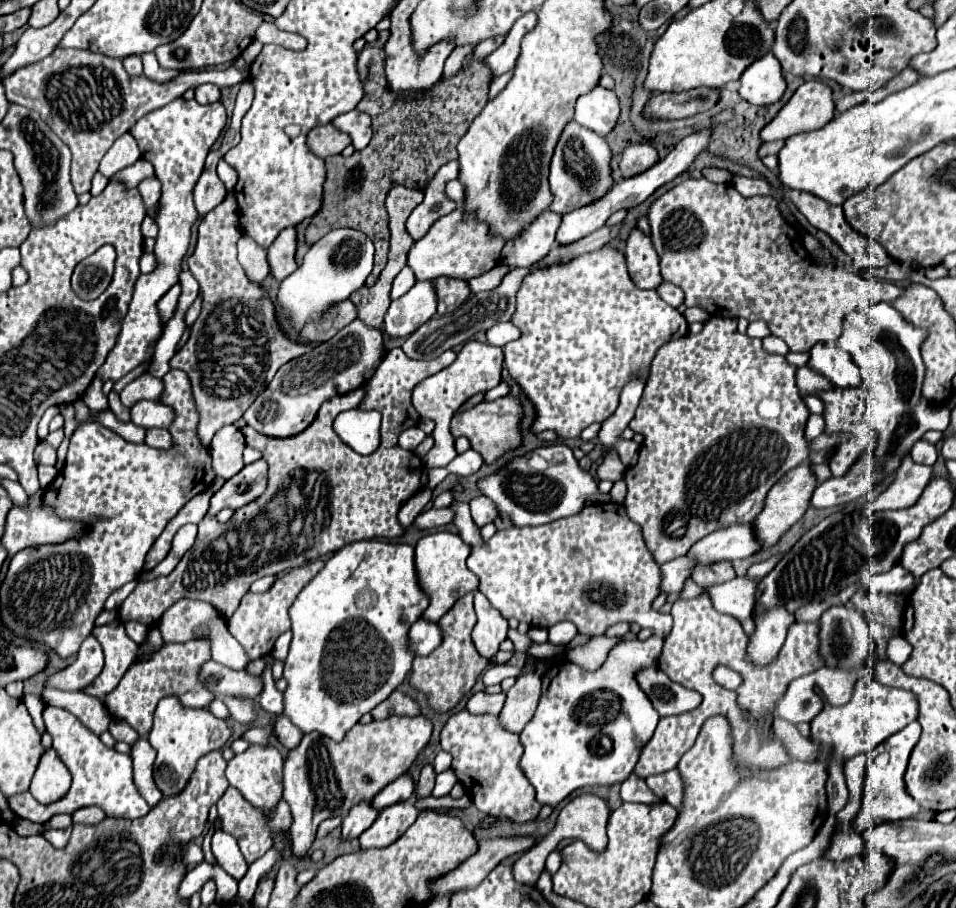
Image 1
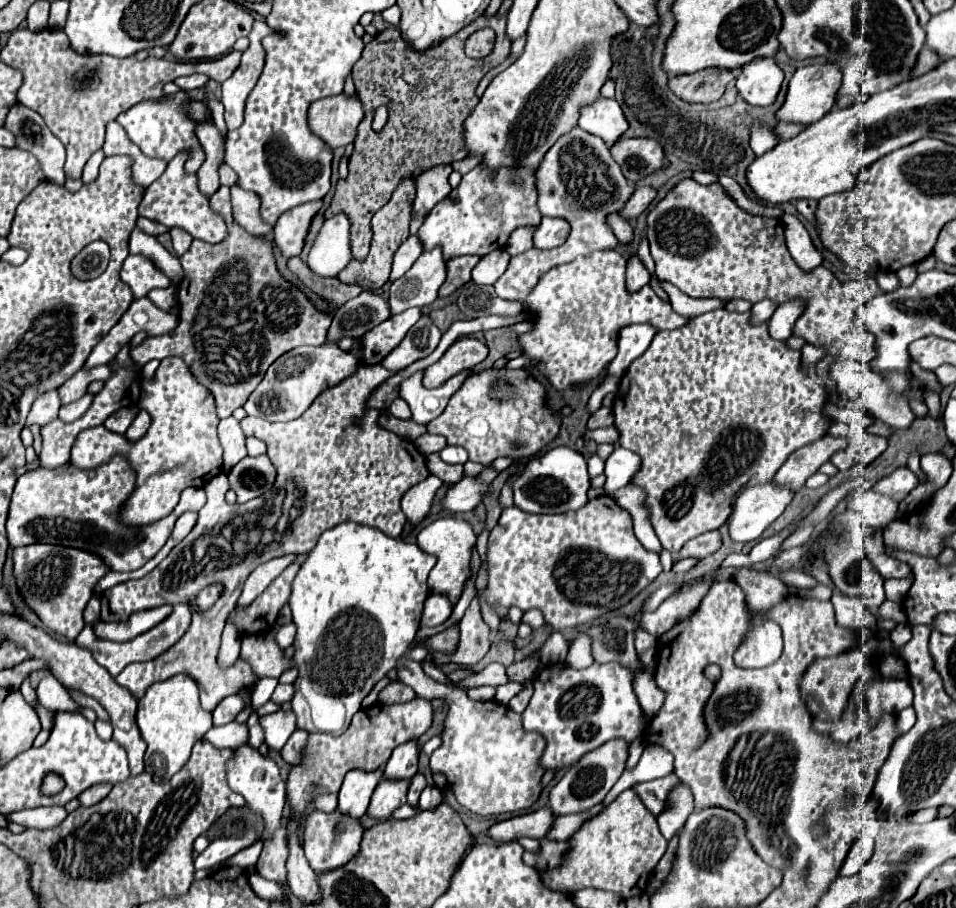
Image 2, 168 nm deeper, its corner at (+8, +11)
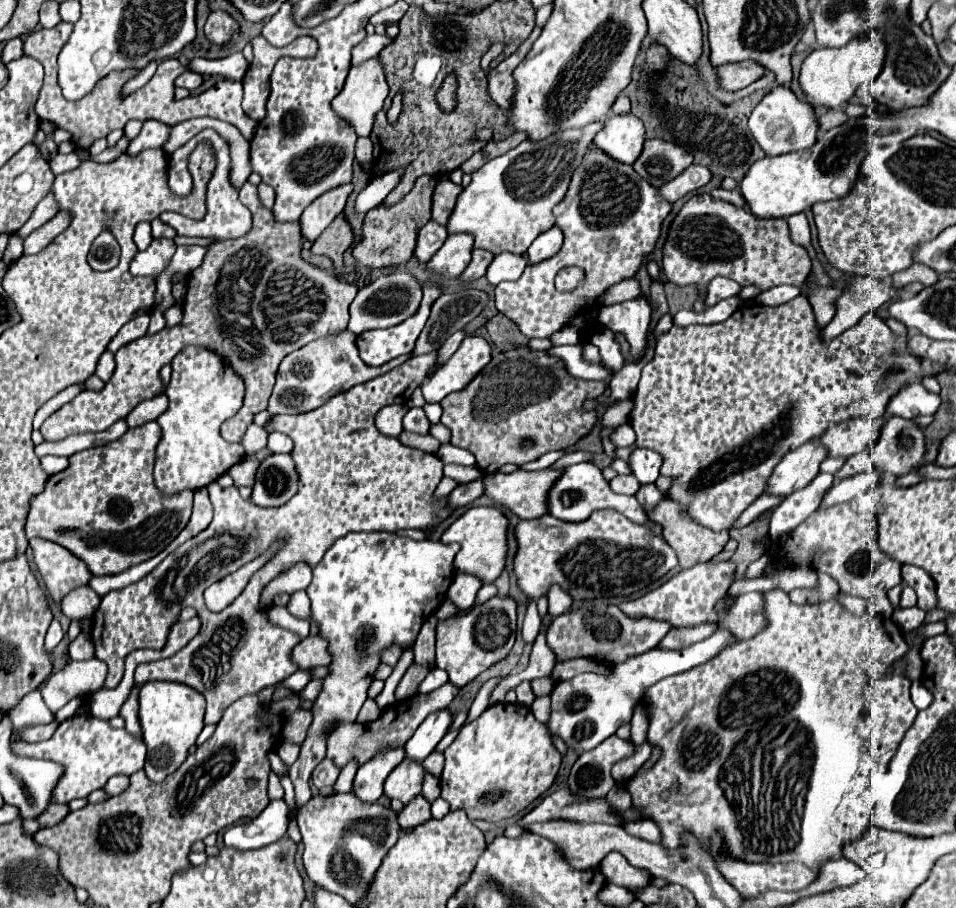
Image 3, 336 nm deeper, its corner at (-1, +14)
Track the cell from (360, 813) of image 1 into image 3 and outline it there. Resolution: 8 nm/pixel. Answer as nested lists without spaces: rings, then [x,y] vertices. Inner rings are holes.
[[[403,748],[389,750],[383,756],[375,756],[367,764],[359,766],[353,780],[353,794],[361,802],[377,802],[383,794],[383,782],[391,774],[391,770],[405,758]]]

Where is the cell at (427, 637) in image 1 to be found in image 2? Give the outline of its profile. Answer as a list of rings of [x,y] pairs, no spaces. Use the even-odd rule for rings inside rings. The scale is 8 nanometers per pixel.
[[[432,593],[424,605],[424,615],[420,625],[422,627],[436,627],[440,623],[444,623],[452,613],[452,603],[446,595],[440,593]]]

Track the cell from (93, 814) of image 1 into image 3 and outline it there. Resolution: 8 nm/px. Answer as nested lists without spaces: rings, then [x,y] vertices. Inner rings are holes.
[[[113,776],[113,778],[109,778],[109,784],[105,784],[103,790],[109,796],[115,796],[115,794],[121,794],[127,786],[129,786],[129,778],[127,776]]]

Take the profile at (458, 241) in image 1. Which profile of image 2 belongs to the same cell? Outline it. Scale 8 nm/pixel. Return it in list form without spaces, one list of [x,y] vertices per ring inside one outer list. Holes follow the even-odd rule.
[[[478,165],[462,175],[460,185],[434,207],[418,235],[424,243],[424,251],[440,245],[446,261],[460,255],[484,257],[494,249],[502,249],[514,229],[540,225],[542,215],[536,201],[536,171],[530,171],[528,167],[500,167],[500,171],[490,171],[488,167]]]

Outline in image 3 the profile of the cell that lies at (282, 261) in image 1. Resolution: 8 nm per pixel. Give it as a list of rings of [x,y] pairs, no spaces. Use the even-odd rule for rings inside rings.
[[[343,184],[339,188],[325,192],[313,204],[309,204],[309,208],[305,208],[299,220],[301,234],[305,240],[315,242],[321,236],[321,232],[337,218],[337,214],[343,212],[345,200],[351,194],[351,190],[353,190],[351,184]]]

